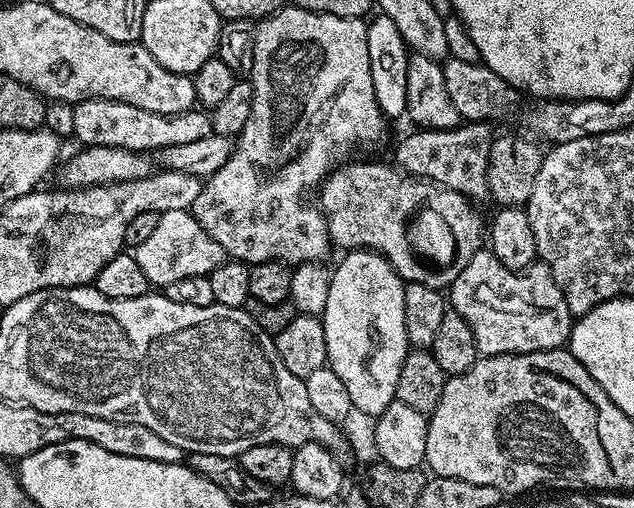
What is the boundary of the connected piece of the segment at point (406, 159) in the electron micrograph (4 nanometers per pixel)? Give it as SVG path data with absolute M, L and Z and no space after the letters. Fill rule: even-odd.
M461 123L455 129L420 129L400 141L396 149L395 164L403 172L453 189L469 199L489 196L488 160L494 140L491 124Z

